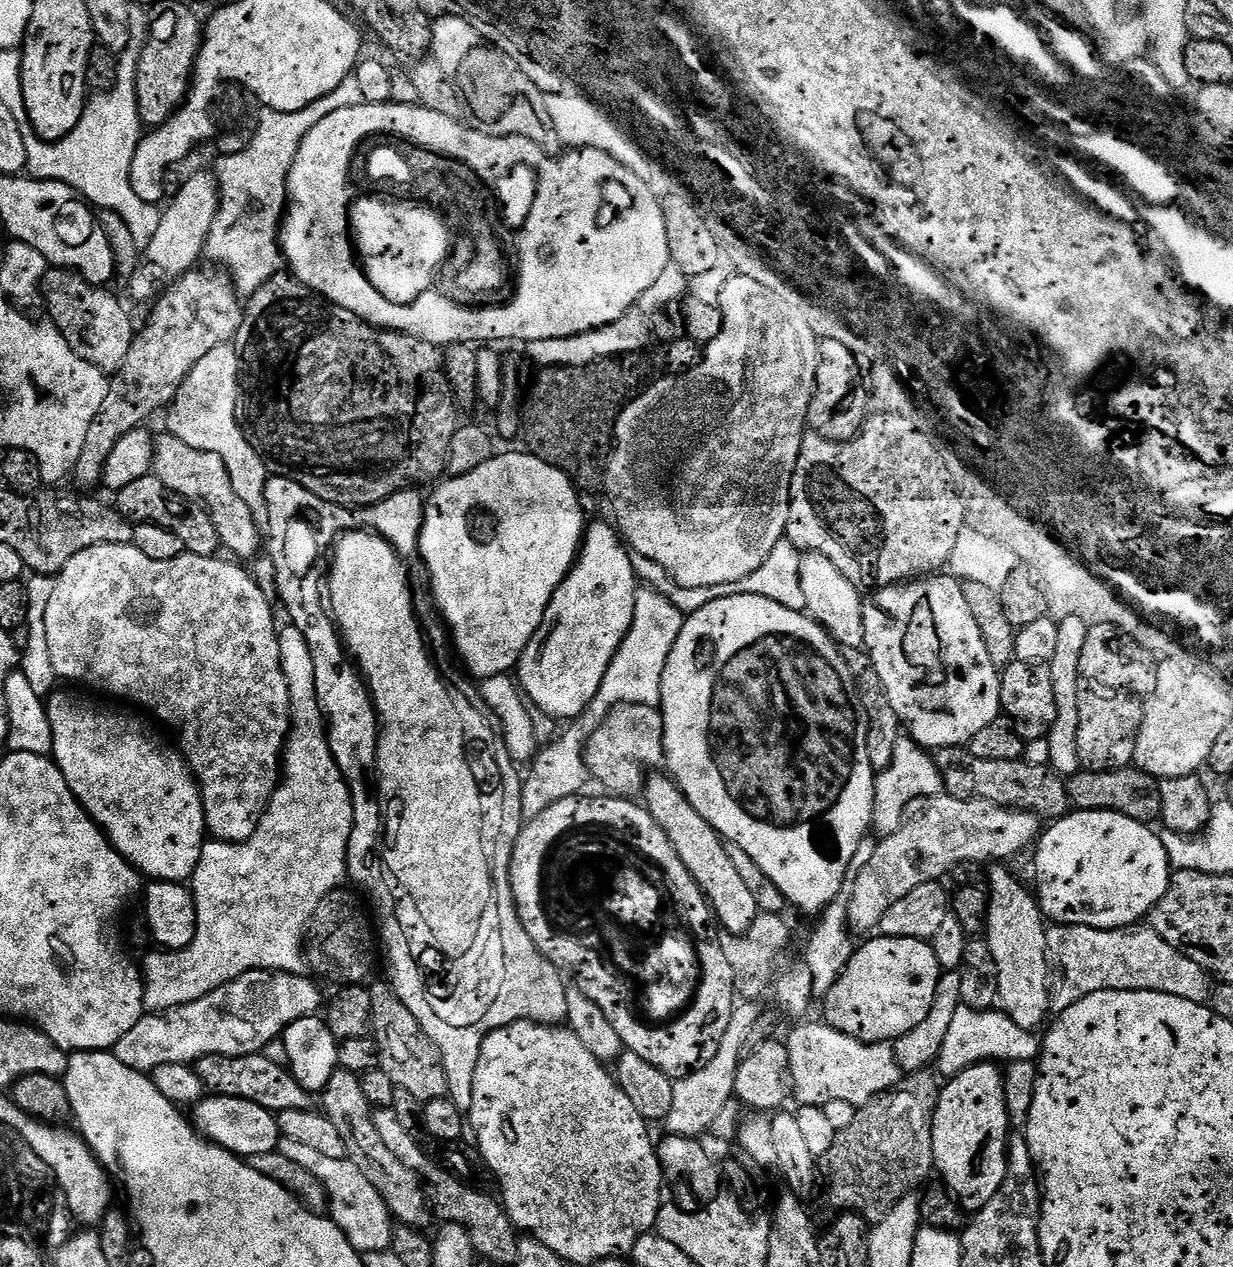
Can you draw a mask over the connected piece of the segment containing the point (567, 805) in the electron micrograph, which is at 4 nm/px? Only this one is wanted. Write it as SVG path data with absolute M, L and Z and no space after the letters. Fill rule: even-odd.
M611 794L588 795L571 796L562 802L554 802L550 810L527 821L520 829L520 837L512 848L510 861L512 897L516 900L520 921L538 947L552 944L552 948L544 951L544 955L568 974L588 972L588 964L605 968L605 964L600 964L601 953L596 950L606 949L603 955L608 964L612 964L612 960L620 964L620 996L613 992L612 1000L605 1004L605 1007L610 1008L606 1016L616 1016L618 1019L613 1026L614 1030L618 1030L618 1038L622 1038L625 1049L638 1054L638 1058L646 1058L650 1066L658 1066L658 1070L662 1070L667 1076L688 1076L708 1064L714 1054L718 1054L719 1039L724 1035L727 1019L738 1000L734 970L730 970L730 962L726 962L726 954L720 943L708 942L706 934L708 920L710 924L710 912L705 907L704 897L696 890L681 892L681 884L689 881L688 871L686 866L682 866L682 858L674 854L674 846L670 846L670 842L664 839L662 826L654 822L648 809L632 798ZM576 824L596 824L596 828L600 828L600 836L604 836L604 828L608 828L608 852L612 852L612 836L616 836L616 840L624 840L624 892L608 892L608 900L595 900L592 908L576 908L580 916L572 916L572 924L556 924L556 928L548 932L548 940L544 940L544 928L547 925L544 924L546 917L543 912L548 912L544 904L552 904L552 900L539 900L537 880L540 879L542 858L549 842L555 836L560 836L564 828L576 828ZM526 872L531 876L527 884ZM592 948L600 949L592 952Z

